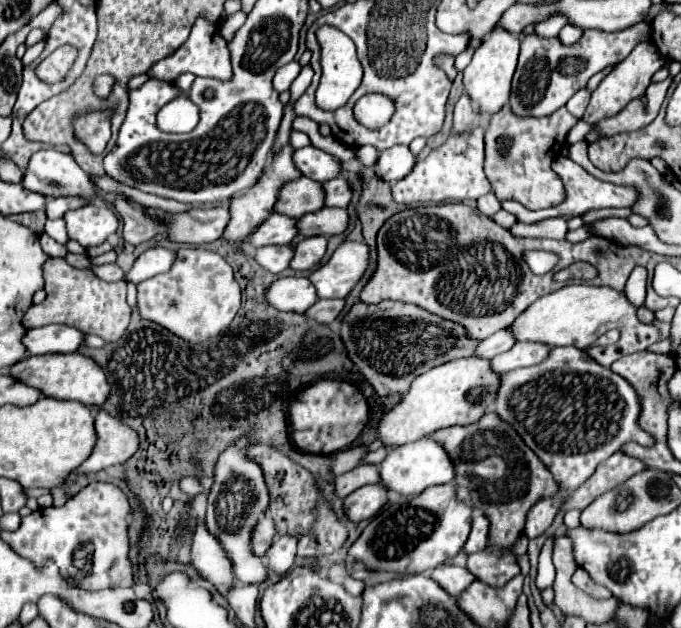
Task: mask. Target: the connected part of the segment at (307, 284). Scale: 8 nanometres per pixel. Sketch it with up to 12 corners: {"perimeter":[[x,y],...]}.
{"perimeter":[[281,278],[267,290],[277,310],[307,312],[319,296],[309,278]]}

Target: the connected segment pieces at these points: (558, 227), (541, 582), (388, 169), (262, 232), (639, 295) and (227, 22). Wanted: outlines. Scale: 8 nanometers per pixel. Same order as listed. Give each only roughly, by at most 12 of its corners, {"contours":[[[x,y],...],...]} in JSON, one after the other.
{"contours":[[[565,220],[517,224],[517,236],[561,240]],[[545,542],[535,584],[539,590],[553,586],[555,566],[551,562],[551,546]],[[401,144],[381,152],[375,172],[397,182],[417,156]],[[273,214],[249,244],[291,244],[299,234],[297,218]],[[636,266],[625,284],[629,302],[641,306],[647,270]],[[243,10],[221,22],[221,34],[229,42],[247,14]]]}

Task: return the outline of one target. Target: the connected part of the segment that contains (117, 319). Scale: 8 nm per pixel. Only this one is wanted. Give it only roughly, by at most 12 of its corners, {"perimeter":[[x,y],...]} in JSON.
{"perimeter":[[65,258],[43,264],[47,298],[23,326],[67,324],[117,342],[131,318],[127,282]]}

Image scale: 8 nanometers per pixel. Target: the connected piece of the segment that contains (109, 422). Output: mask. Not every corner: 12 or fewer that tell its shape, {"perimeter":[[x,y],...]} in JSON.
{"perimeter":[[99,410],[99,442],[85,474],[127,462],[139,450],[133,428]]}

